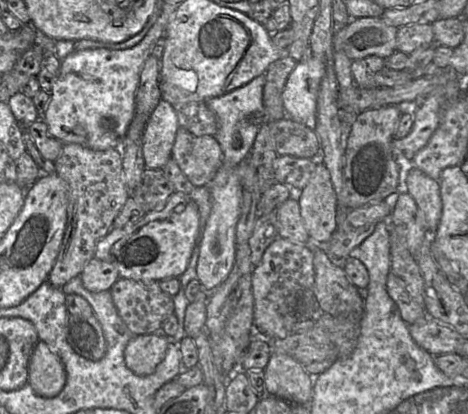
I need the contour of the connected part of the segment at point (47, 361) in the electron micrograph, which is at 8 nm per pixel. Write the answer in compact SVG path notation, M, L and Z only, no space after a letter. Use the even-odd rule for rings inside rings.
M42 341L36 344L30 358L28 384L43 398L58 396L66 384L66 372L60 358Z

